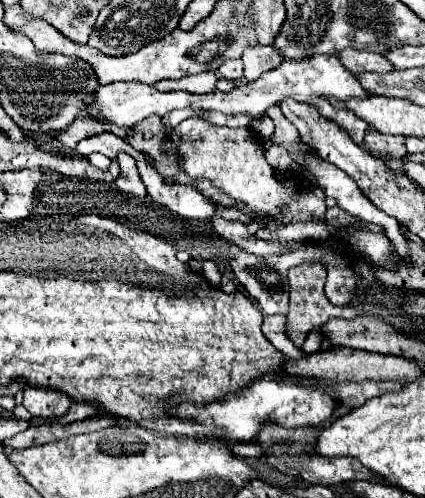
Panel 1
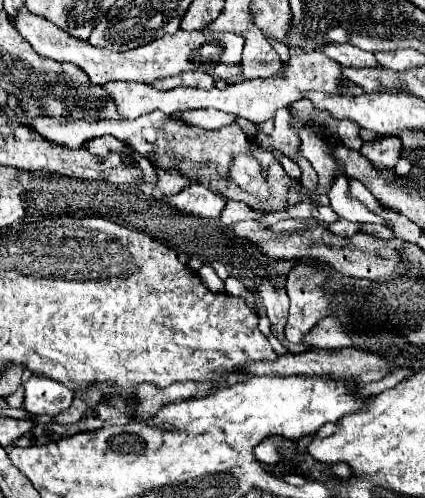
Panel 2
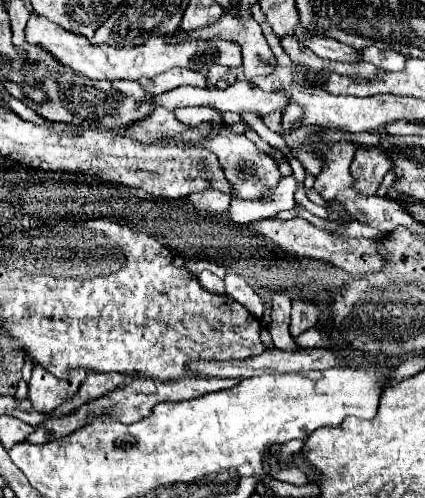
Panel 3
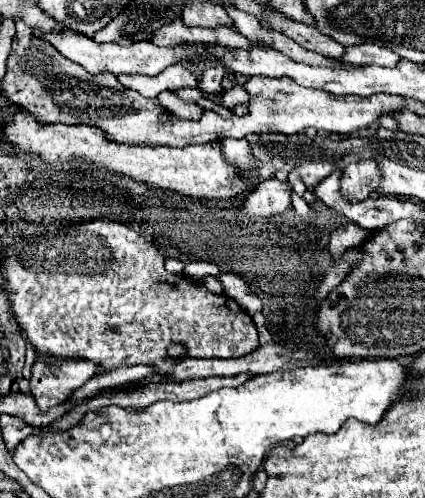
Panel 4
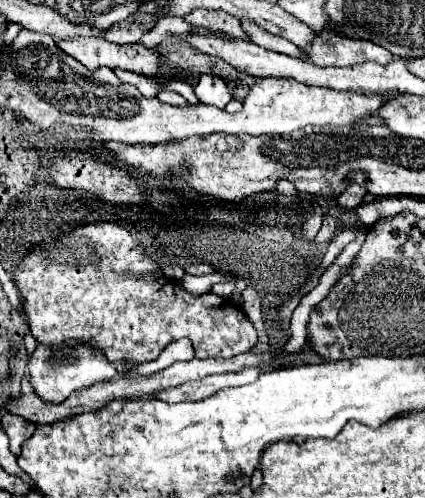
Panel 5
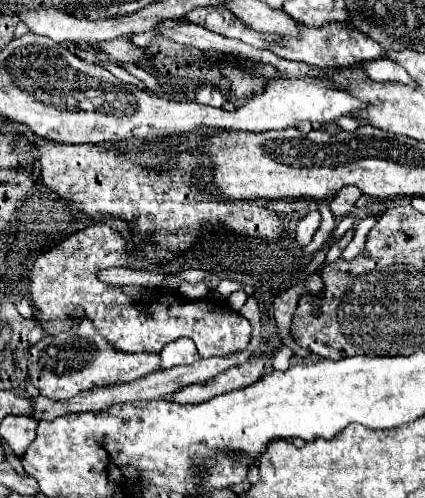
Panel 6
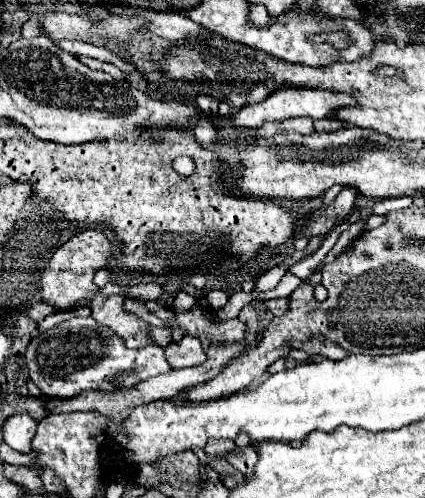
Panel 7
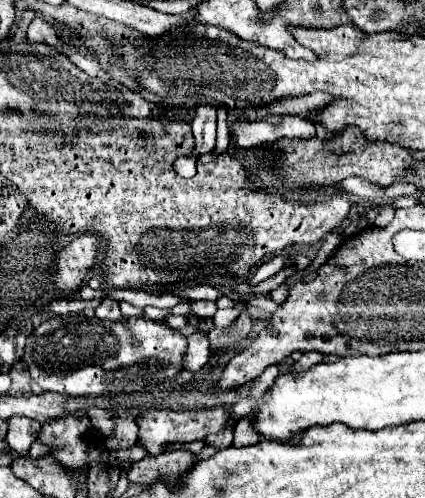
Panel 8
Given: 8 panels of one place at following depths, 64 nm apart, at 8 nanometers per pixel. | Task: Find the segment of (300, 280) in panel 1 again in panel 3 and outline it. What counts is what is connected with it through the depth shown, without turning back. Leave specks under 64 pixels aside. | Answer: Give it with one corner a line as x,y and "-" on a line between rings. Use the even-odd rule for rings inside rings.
294,300
292,302
292,322
290,322
290,334
296,338
304,330
312,328
320,318
320,310
304,300

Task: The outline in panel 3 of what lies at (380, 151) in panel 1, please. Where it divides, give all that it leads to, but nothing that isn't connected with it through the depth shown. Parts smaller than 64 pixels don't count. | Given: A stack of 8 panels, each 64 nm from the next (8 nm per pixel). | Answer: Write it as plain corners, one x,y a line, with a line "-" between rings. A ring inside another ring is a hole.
358,150
350,164
350,174
354,178
354,188
362,196
376,194
388,172
388,156
380,150

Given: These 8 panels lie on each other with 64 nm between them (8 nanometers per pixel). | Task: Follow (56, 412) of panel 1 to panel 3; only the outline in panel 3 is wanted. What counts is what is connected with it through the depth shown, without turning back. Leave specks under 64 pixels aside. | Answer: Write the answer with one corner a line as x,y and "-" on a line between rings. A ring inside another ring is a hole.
42,366
32,368
32,378
28,382
30,386
30,400
32,406
40,412
54,412
64,400
72,398
74,392
80,388
80,384
86,380
88,370
86,368
74,368
70,370
68,380
58,380
50,372
46,372

